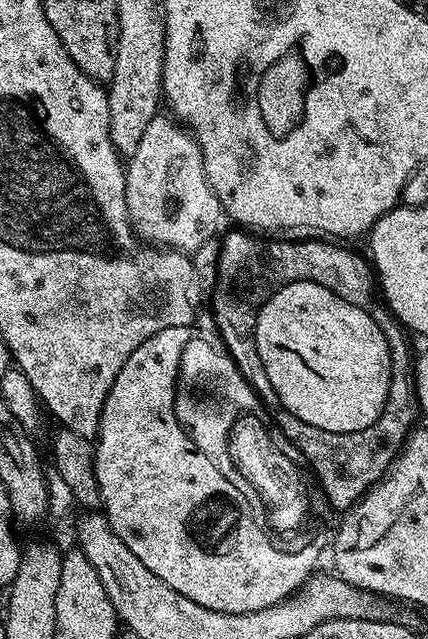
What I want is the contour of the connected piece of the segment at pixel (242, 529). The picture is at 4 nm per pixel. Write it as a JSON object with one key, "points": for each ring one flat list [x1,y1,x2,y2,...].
{"points":[[174,326,154,334,154,338,146,338,146,342,142,342,142,346,138,346,138,350,134,350,134,354,126,358,126,366,122,366,118,378,114,378,114,386,110,386,110,394,102,406,100,434,94,441,96,477,102,511,108,517,108,525,114,530,114,534,118,534,122,542,126,542,130,554,134,554,134,558,138,558,138,562,142,562,146,570,158,574,158,578,162,578,162,582,166,582,170,590,186,594,190,602,198,602,198,606,206,606,206,610,218,610,226,614,246,614,262,610,266,606,274,606,279,600,286,600,293,592,303,588,305,580,317,571,316,563,319,562,320,556,325,555,326,549,320,544,312,544,312,548,304,548,300,556,280,556,280,552,276,552,276,548,272,548,272,544,268,544,268,540,264,540,264,536,256,532,256,524,252,524,252,516,248,516,248,504,244,504,244,500,240,500,240,496,232,492,232,484,224,484,224,480,220,480,220,476,212,472,212,464,208,463,205,455,201,452,192,452,192,448,188,448,188,440,180,436,180,428,176,428,176,420,172,420,172,408,168,408,168,404,172,404,172,372,176,372,176,356,183,356,184,344,190,342,193,335,191,327]]}

